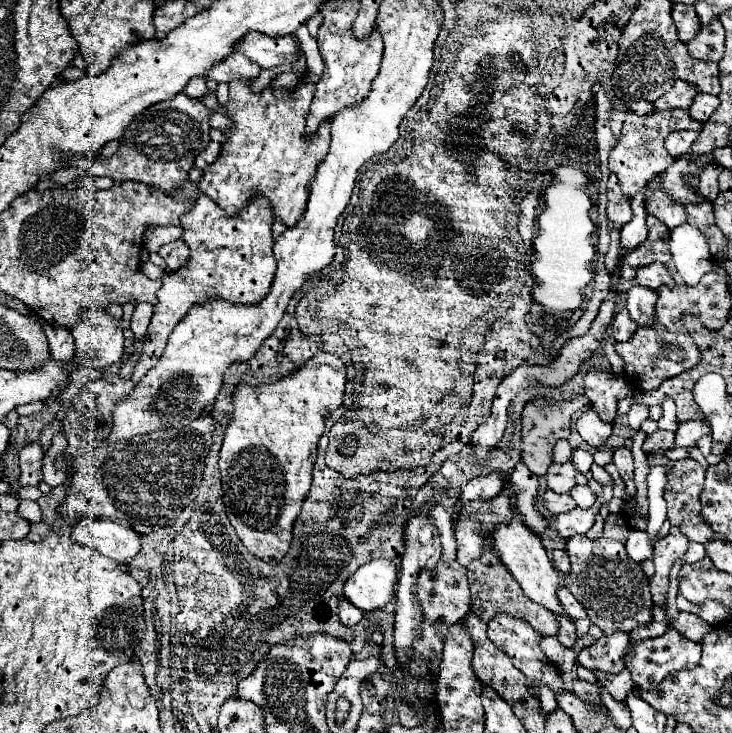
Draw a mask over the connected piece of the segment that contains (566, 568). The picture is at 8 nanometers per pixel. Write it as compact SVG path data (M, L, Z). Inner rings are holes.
M554 550L552 552L552 562L556 570L560 570L562 574L570 572L570 560L568 560L568 554L564 550Z

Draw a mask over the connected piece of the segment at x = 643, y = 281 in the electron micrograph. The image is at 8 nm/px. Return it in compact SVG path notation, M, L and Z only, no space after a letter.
M650 264L650 266L642 266L638 268L636 272L636 282L640 286L646 286L646 288L652 288L652 290L658 290L660 286L668 286L668 288L674 288L674 280L668 272L668 268L664 264Z

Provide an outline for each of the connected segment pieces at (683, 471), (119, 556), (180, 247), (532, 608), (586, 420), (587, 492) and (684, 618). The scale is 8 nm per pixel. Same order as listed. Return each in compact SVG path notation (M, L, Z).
M648 452L648 466L654 468L656 464L662 464L662 466L668 466L668 482L664 486L664 500L668 504L668 522L676 528L680 528L680 532L694 542L700 544L706 544L712 540L714 531L711 527L702 520L702 512L700 512L700 492L702 492L702 486L704 486L704 470L702 466L696 462L696 460L680 460L680 462L674 462L670 458L666 458L664 454L654 454L654 452Z
M82 518L72 530L72 538L120 564L128 564L140 552L140 534L126 522Z
M176 240L176 242L170 242L170 244L160 246L158 254L166 260L168 270L170 272L176 272L190 258L190 248L186 248L186 242L184 240Z
M484 542L482 558L474 560L468 566L468 580L470 580L470 590L472 590L472 612L480 620L490 622L496 614L508 614L508 616L526 620L542 636L556 636L558 634L558 616L554 616L550 610L542 608L540 604L534 604L528 596L524 596L522 588L510 576L506 566L500 562L500 556L494 552L490 542Z
M590 408L576 420L576 430L582 436L582 440L592 448L604 448L606 440L612 434L612 424L606 424L598 418L598 414Z
M576 486L574 492L570 492L570 494L572 494L572 498L576 500L576 504L580 508L590 508L594 504L594 500L596 500L594 492L590 490L590 486Z
M680 612L674 620L672 620L672 628L676 628L678 632L682 632L682 636L686 636L686 640L694 640L694 642L700 642L702 636L706 632L710 632L710 624L704 622L702 618L694 616L694 614L684 614Z

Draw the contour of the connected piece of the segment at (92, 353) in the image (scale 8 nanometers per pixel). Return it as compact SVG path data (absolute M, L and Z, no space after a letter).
M104 310L84 312L72 334L76 338L74 356L78 356L86 368L102 370L120 362L124 354L124 336L118 328L118 320Z

